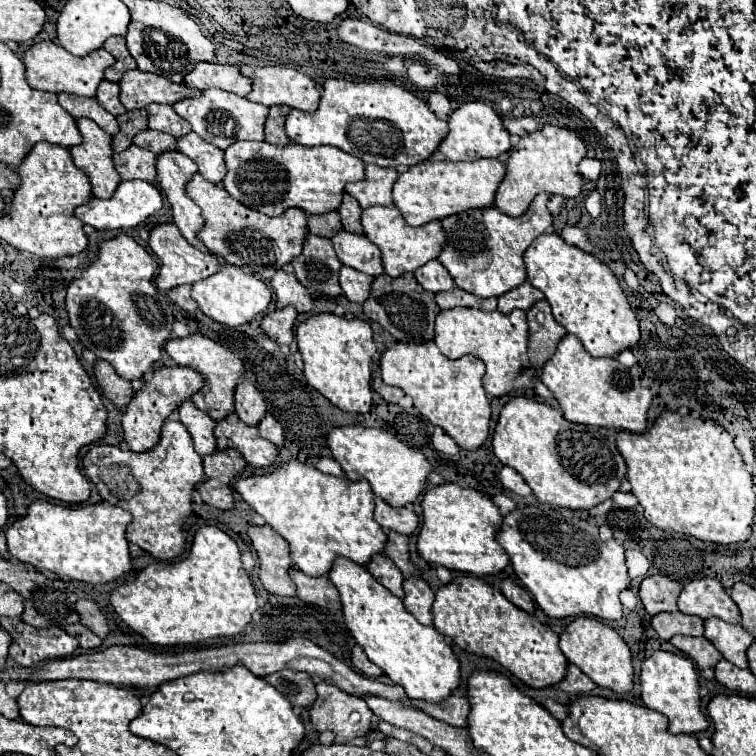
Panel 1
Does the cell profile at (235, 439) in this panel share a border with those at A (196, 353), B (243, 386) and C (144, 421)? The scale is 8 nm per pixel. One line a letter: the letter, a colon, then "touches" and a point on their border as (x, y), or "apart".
A: touches (225, 416)
B: touches (242, 420)
C: apart

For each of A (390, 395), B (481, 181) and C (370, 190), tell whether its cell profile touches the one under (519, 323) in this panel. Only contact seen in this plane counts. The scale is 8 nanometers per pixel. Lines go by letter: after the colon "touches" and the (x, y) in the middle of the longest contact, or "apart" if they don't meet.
A: apart
B: apart
C: apart

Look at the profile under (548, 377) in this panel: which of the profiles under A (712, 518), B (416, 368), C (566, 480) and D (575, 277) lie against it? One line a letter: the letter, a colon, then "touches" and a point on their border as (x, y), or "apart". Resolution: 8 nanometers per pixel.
A: touches (630, 430)
B: apart
C: touches (577, 422)
D: touches (586, 349)

